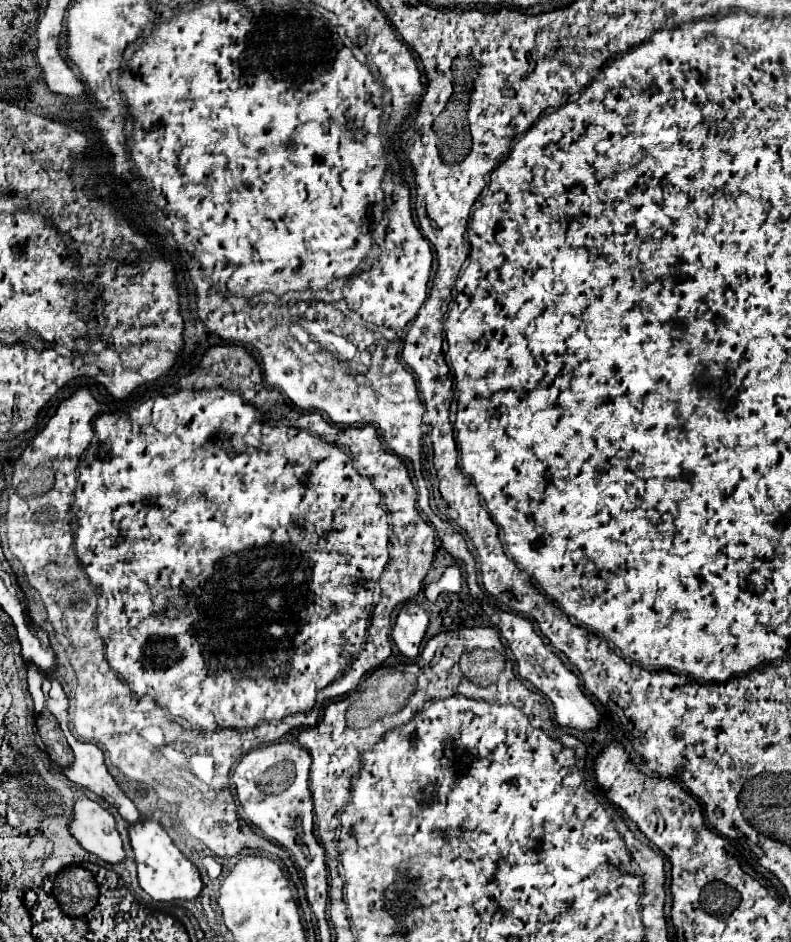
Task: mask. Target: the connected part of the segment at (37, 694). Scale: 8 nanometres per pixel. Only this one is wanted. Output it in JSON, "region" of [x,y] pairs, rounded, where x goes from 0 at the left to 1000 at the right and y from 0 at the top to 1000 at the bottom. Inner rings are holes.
{"region":[[[35,709],[35,732],[43,741],[43,752],[53,752],[53,747],[56,747],[53,722],[56,722],[56,718],[51,718],[51,713],[46,713],[46,709]]]}

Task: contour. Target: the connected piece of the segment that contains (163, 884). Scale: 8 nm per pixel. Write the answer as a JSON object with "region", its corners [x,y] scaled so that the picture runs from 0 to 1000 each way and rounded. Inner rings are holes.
{"region":[[[180,870],[164,877],[167,900],[172,907],[174,917],[174,936],[190,953],[200,958],[217,958],[217,955],[238,955],[248,953],[255,947],[255,932],[253,924],[217,896],[210,881],[195,870]]]}

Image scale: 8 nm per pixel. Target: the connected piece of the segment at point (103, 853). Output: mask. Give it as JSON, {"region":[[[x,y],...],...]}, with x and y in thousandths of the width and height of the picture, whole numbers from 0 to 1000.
{"region":[[[109,845],[96,847],[88,883],[111,904],[121,907],[126,913],[137,917],[159,915],[159,902],[147,881],[144,866]]]}

